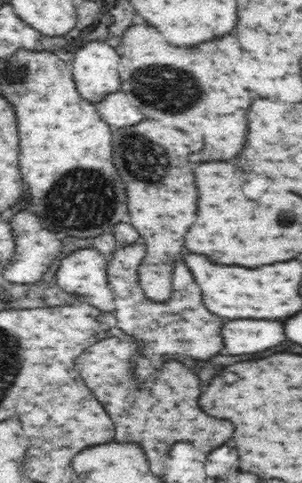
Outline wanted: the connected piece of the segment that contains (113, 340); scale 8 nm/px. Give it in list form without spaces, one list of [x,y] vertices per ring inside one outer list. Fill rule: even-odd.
[[[108,337],[104,341],[98,341],[96,345],[92,345],[88,351],[84,351],[84,355],[80,355],[80,359],[76,359],[80,371],[82,371],[82,377],[86,381],[86,385],[92,389],[92,393],[96,395],[96,399],[106,407],[106,411],[110,413],[110,417],[114,419],[116,415],[122,413],[122,409],[126,407],[126,403],[108,403],[108,397],[106,397],[106,389],[112,387],[112,385],[120,385],[120,383],[126,383],[128,381],[128,375],[134,367],[132,363],[132,357],[136,355],[136,345],[134,343],[128,343],[128,341],[122,341],[118,337]]]

